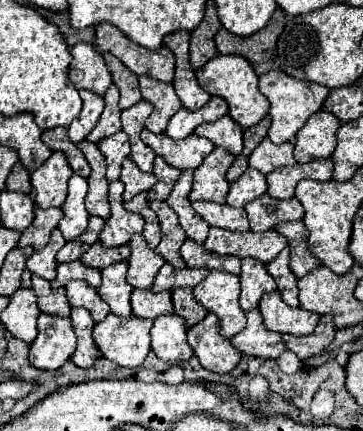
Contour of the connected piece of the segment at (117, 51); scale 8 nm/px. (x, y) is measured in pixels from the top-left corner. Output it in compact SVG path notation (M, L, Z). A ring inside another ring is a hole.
M110 23L96 25L94 45L98 51L110 51L136 75L150 75L158 81L172 81L174 77L176 57L168 47L150 51L122 35L122 31Z

